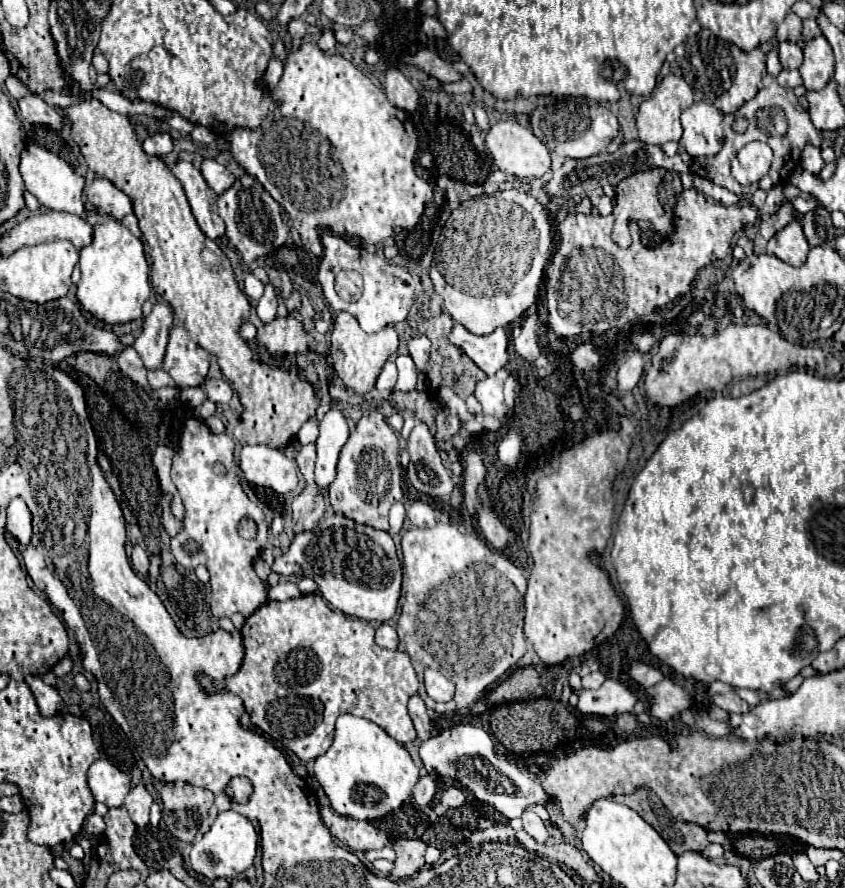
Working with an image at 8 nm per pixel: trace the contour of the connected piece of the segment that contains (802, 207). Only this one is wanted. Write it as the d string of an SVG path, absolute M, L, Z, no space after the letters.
M801 197L795 198L790 201L793 207L795 207L795 209L797 209L802 214L806 214L807 212L815 210L819 207L817 205L817 200L815 197L812 197L810 201Z

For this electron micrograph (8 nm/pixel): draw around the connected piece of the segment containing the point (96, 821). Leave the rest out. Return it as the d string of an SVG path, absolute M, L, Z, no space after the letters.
M97 813L89 815L89 817L87 817L87 821L85 821L85 831L87 831L89 835L95 835L95 837L103 835L103 831L105 831L105 823L103 823L103 817L99 817Z

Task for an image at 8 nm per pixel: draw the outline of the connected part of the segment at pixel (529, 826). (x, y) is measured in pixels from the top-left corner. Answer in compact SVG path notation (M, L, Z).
M527 809L521 819L523 819L525 831L527 831L537 843L545 843L545 841L549 839L549 833L547 833L547 827L545 827L543 819L541 819L533 809Z

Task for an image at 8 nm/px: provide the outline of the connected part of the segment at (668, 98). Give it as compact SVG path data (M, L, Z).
M667 75L661 85L653 91L653 95L641 103L639 107L639 115L637 115L637 131L639 131L639 139L643 143L651 143L651 145L665 145L667 141L679 141L683 127L679 123L679 115L683 109L691 107L695 103L693 97L693 89L685 83L685 79L675 77L675 75Z

